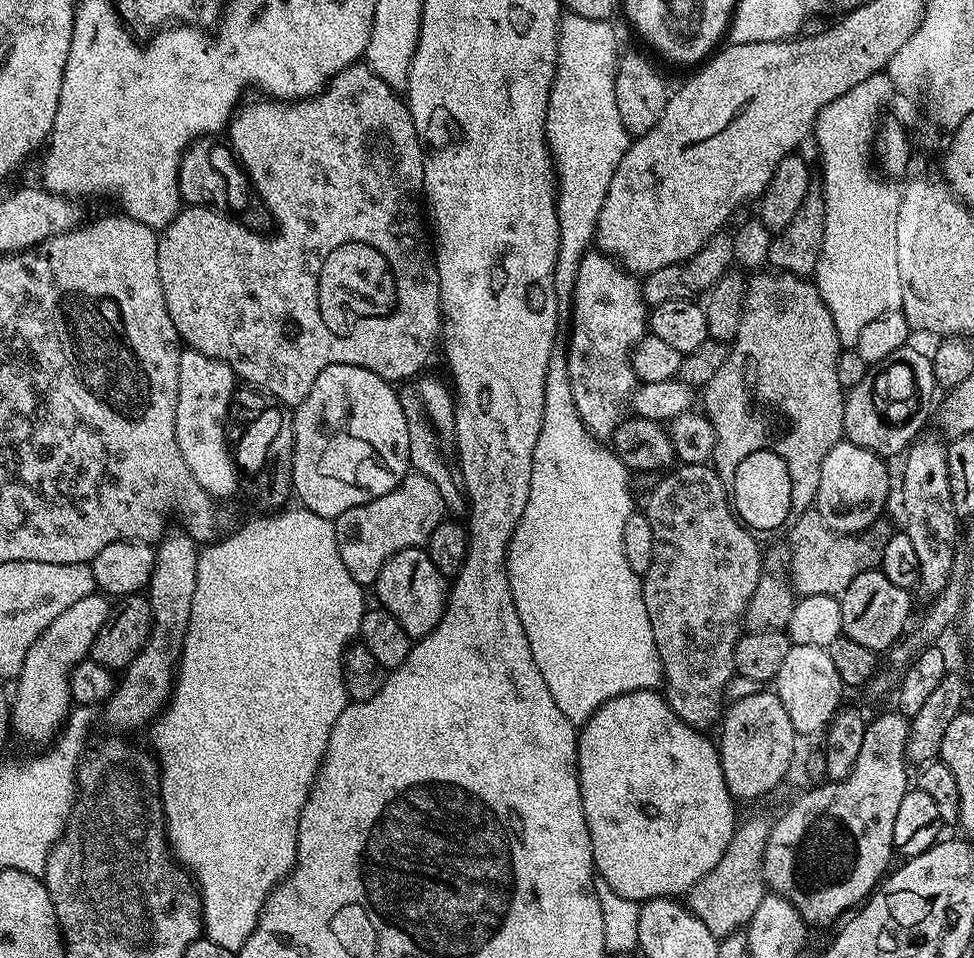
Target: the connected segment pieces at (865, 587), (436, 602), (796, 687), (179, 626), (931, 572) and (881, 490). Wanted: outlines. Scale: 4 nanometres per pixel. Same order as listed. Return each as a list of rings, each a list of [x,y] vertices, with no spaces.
[[[882,571],[858,574],[858,578],[854,578],[854,582],[850,582],[850,586],[846,586],[838,598],[842,606],[843,635],[854,638],[854,642],[859,642],[878,654],[887,653],[909,627],[908,615],[912,612],[912,600],[908,596],[911,596],[909,589],[894,586],[894,582],[890,582],[890,578],[886,578]]]
[[[423,547],[398,550],[382,566],[374,585],[374,591],[378,599],[379,607],[385,608],[406,630],[406,634],[413,638],[419,638],[430,634],[434,626],[444,613],[444,605],[448,602],[450,591],[449,581],[437,570],[434,562],[430,562],[427,551]]]
[[[792,645],[790,654],[782,661],[774,681],[777,698],[786,706],[786,714],[790,717],[790,726],[794,726],[797,737],[812,736],[815,732],[823,733],[832,722],[841,707],[840,699],[846,695],[842,678],[838,678],[838,670],[827,648],[822,646]]]
[[[169,531],[156,548],[154,574],[146,589],[152,607],[152,629],[146,646],[142,646],[138,658],[123,669],[121,676],[124,677],[119,677],[114,695],[106,702],[108,720],[116,728],[143,729],[155,720],[167,705],[176,682],[180,651],[190,622],[190,606],[194,606],[194,586],[198,582],[198,544],[187,532],[175,531]]]
[[[921,435],[908,445],[906,455],[903,457],[903,460],[905,459],[904,477],[900,480],[900,508],[904,511],[902,530],[910,538],[916,557],[918,557],[918,566],[920,567],[918,592],[921,592],[924,598],[931,598],[939,594],[953,577],[952,567],[956,564],[956,523],[958,523],[954,502],[950,498],[948,444],[939,435],[928,435]]]
[[[840,439],[837,444],[822,458],[822,470],[818,478],[818,490],[814,501],[814,511],[822,514],[826,526],[835,532],[855,534],[865,532],[875,520],[885,515],[884,507],[888,504],[888,468],[885,457],[876,452],[866,450],[862,446],[854,446],[854,442]]]

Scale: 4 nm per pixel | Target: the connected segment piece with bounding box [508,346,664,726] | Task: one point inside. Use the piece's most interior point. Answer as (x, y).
(583, 609)

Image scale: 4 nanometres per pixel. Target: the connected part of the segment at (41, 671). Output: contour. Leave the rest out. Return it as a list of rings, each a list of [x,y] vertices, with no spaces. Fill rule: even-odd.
[[[93,594],[82,598],[66,606],[66,610],[62,610],[62,614],[58,614],[58,618],[54,618],[54,622],[50,622],[50,626],[46,626],[46,630],[32,643],[22,662],[20,675],[14,680],[16,696],[14,692],[10,700],[10,728],[15,735],[17,732],[22,739],[29,740],[32,744],[40,744],[39,746],[47,745],[56,739],[74,704],[70,694],[70,674],[83,660],[89,659],[94,638],[98,638],[98,630],[102,630],[113,607],[113,601],[103,594]]]

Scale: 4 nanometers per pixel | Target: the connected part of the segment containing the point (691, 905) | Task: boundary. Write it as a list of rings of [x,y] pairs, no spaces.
[[[752,816],[748,821],[737,823],[736,832],[730,838],[730,846],[718,858],[718,866],[710,870],[694,887],[686,893],[686,903],[688,909],[695,914],[717,938],[723,938],[732,932],[743,929],[754,918],[754,910],[762,906],[762,898],[766,895],[766,885],[764,883],[764,855],[766,854],[766,842],[770,829],[769,821],[764,821],[760,816]]]

